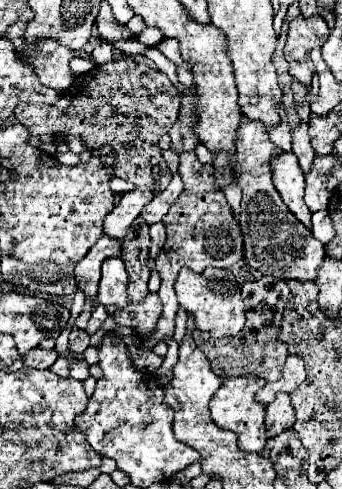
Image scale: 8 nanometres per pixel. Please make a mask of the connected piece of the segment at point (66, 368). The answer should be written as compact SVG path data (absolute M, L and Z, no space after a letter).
M72 352L69 357L59 356L59 358L55 360L55 364L51 366L51 370L53 370L59 377L68 378L70 376L71 362L75 359L85 360L83 354Z

